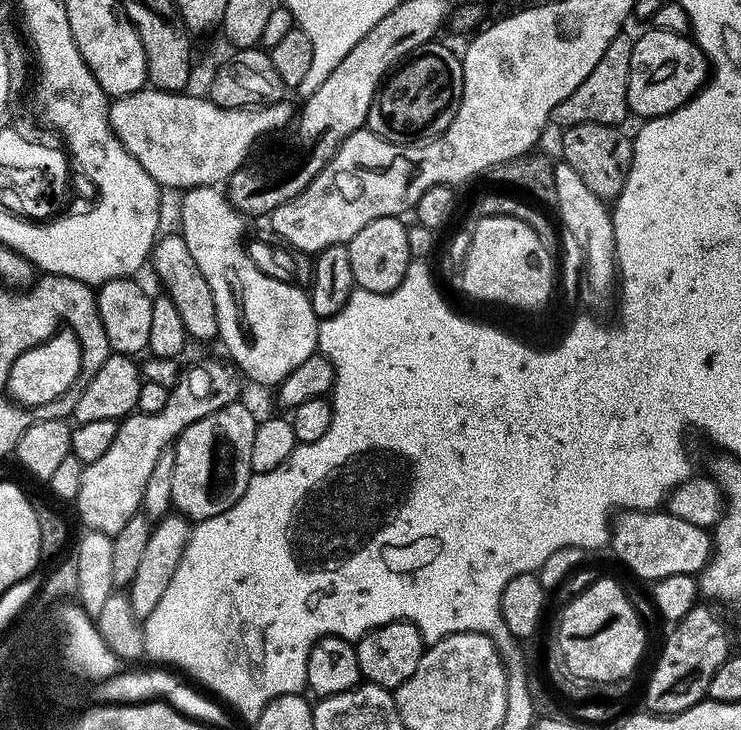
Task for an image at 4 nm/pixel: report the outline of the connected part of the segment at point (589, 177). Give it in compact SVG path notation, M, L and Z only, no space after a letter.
M587 124L586 126L574 126L563 133L564 156L563 163L568 164L594 190L594 194L605 202L615 202L622 194L626 182L632 173L632 154L634 140L627 136L620 128L610 126L598 126Z

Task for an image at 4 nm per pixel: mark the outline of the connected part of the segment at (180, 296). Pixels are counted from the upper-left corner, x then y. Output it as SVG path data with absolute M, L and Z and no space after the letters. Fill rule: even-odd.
M182 235L163 236L157 239L155 247L152 249L150 264L157 268L158 278L174 302L178 306L178 314L182 314L182 322L186 322L186 330L193 341L212 340L219 337L219 324L216 317L213 291L206 282L205 275L202 274L193 255L190 254L189 247Z

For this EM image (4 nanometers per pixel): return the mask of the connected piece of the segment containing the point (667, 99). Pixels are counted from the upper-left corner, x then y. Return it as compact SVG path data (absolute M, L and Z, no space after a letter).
M649 31L636 40L634 62L630 62L632 99L628 101L628 107L633 117L641 116L644 122L659 120L678 111L710 80L708 58L695 39L678 33Z

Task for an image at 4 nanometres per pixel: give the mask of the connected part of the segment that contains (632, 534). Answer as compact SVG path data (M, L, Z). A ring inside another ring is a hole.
M668 510L626 512L615 521L610 548L634 575L655 582L675 576L699 577L712 563L714 540L705 529L672 516Z

